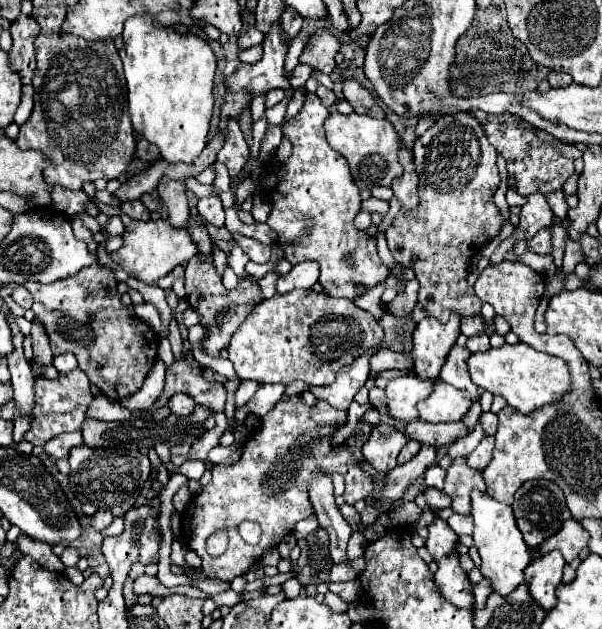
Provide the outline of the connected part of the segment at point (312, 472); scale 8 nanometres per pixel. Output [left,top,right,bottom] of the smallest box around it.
[182,397,374,583]

